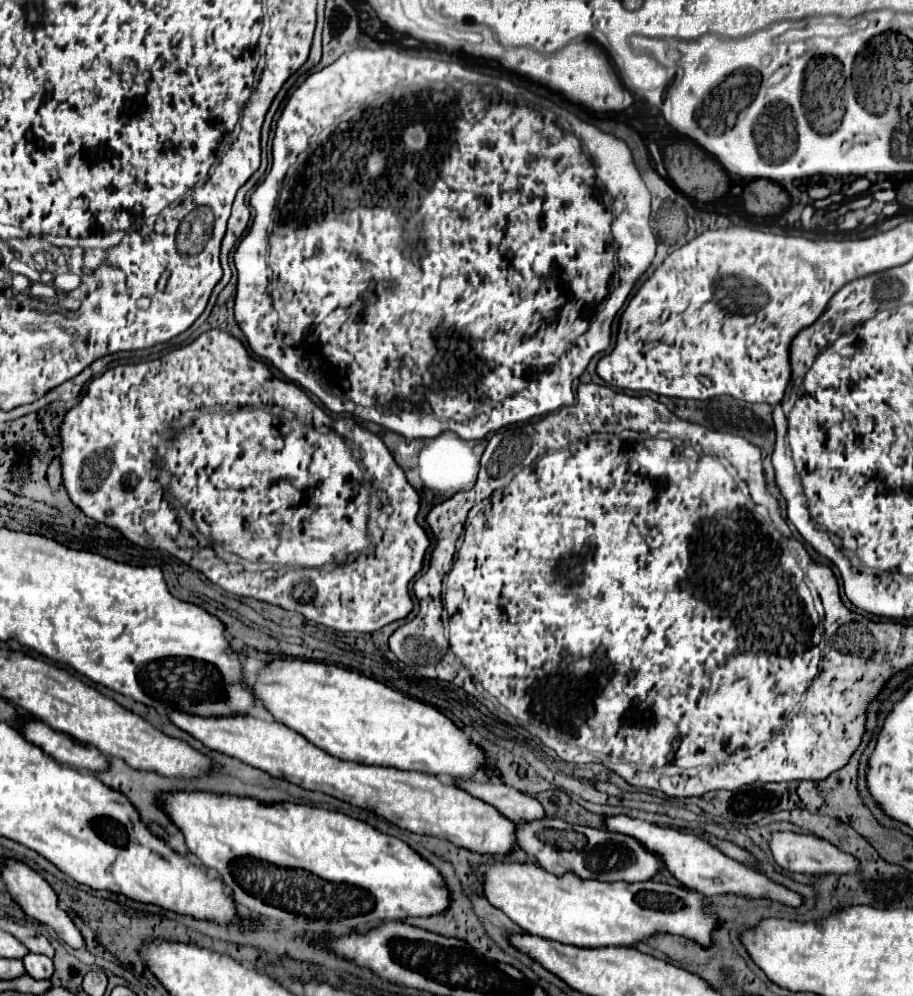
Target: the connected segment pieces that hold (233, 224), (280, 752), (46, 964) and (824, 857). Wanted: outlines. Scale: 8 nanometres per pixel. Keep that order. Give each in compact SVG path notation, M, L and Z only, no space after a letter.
M259 173L255 177L249 179L249 183L245 183L239 191L237 191L237 197L235 197L235 203L233 203L233 213L227 221L227 233L223 237L223 245L221 245L221 263L223 263L223 269L225 269L225 277L229 277L229 265L227 265L227 257L229 257L229 251L233 249L233 245L237 243L237 239L241 237L241 233L245 231L247 223L249 223L249 209L245 207L245 193L255 185Z
M169 711L169 719L185 733L201 741L207 749L235 757L255 769L269 773L271 777L287 779L309 791L321 791L341 801L369 809L393 825L429 837L447 839L459 847L467 847L477 853L507 855L513 849L515 825L499 815L493 805L471 797L467 791L439 781L427 773L409 773L379 765L359 765L353 761L339 761L323 749L311 745L303 735L279 725L277 721L255 719L253 715L229 715L229 717L197 717L183 711Z
M29 953L27 957L23 957L23 963L33 979L51 979L53 975L53 961L49 957Z
M779 831L779 833L771 833L769 839L769 849L771 855L775 859L775 863L787 871L797 871L797 873L807 873L807 875L815 875L815 873L849 873L851 869L855 869L855 857L851 857L849 853L843 853L839 849L835 849L829 841L817 839L813 835L803 835L803 833L791 833L791 831Z

